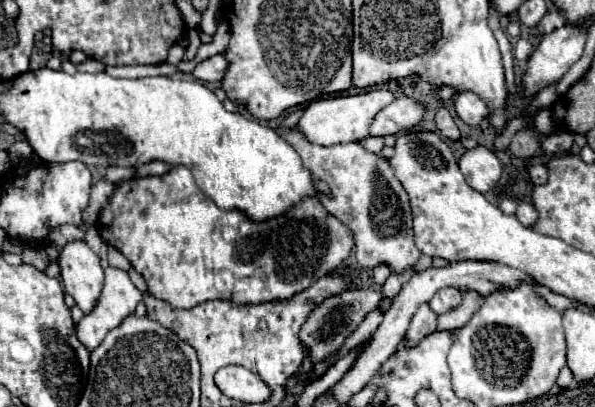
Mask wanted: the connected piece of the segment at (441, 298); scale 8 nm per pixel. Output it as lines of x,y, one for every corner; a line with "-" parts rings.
442,288
434,294
434,298
430,300
430,308
434,310
436,316
454,310
458,304
462,302
462,292
454,290
454,288

